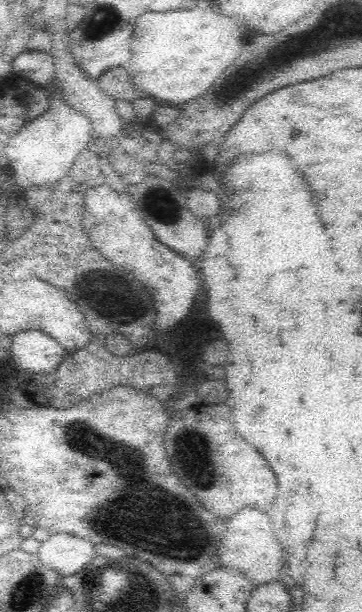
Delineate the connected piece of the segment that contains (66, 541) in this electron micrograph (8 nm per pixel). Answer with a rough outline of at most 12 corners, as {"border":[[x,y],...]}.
{"border":[[51,536],[38,552],[61,578],[81,572],[96,555],[89,540]]}

